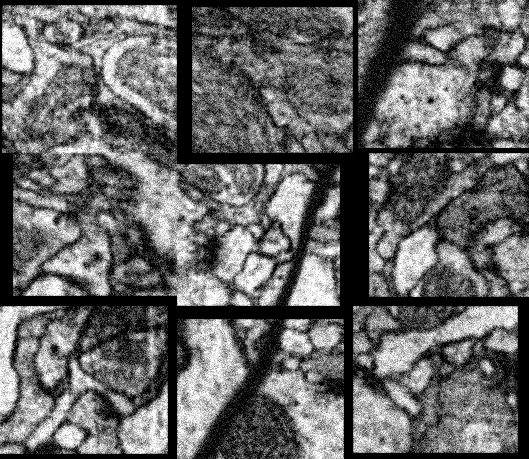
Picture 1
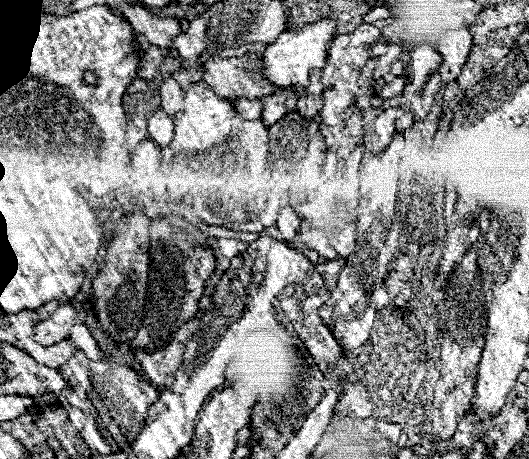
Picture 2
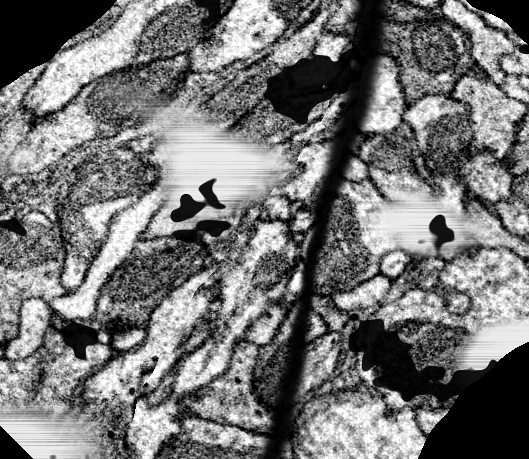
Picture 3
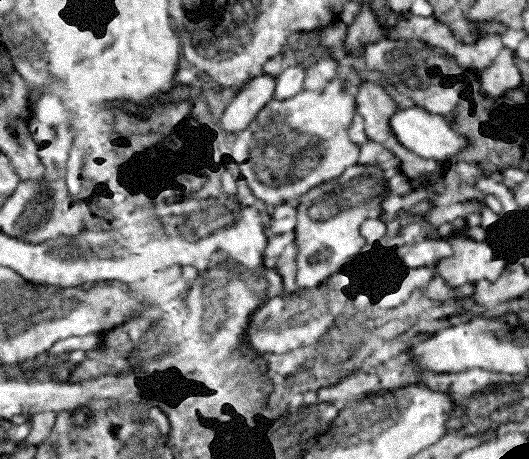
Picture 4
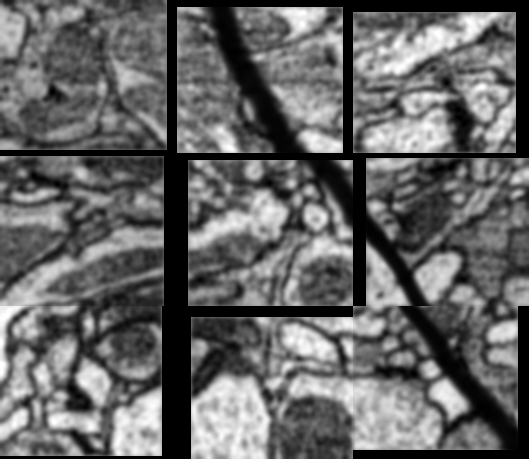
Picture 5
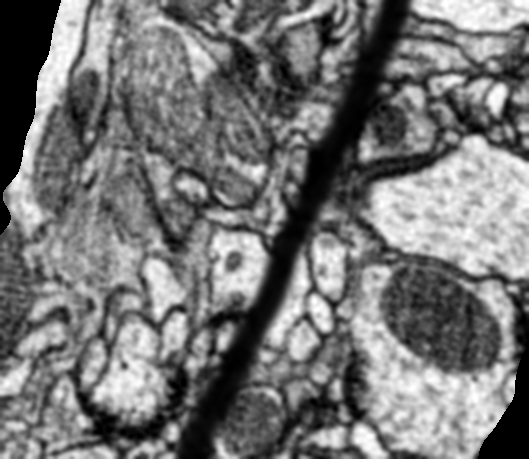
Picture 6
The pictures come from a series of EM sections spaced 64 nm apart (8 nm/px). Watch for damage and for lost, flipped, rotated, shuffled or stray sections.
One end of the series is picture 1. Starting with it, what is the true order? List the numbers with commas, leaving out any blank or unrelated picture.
1, 6, 5, 4, 2, 3

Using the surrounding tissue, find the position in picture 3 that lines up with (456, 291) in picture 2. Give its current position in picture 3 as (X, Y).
(138, 98)

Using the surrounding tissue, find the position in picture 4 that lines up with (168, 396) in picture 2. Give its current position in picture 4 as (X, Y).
(85, 247)

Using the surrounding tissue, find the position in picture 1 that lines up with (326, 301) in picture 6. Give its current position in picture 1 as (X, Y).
(286, 347)

